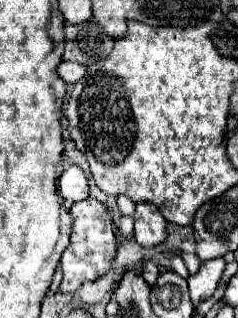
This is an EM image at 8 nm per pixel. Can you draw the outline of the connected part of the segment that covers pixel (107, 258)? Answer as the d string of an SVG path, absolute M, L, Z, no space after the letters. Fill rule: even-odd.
M88 198L82 202L76 202L70 208L70 214L74 218L74 228L72 228L72 236L70 236L70 246L64 250L62 260L60 260L60 268L62 268L62 282L60 282L60 292L76 292L84 282L96 280L100 276L104 276L114 260L116 254L116 238L114 238L114 224L112 218L108 214L108 208L102 206L102 202Z

